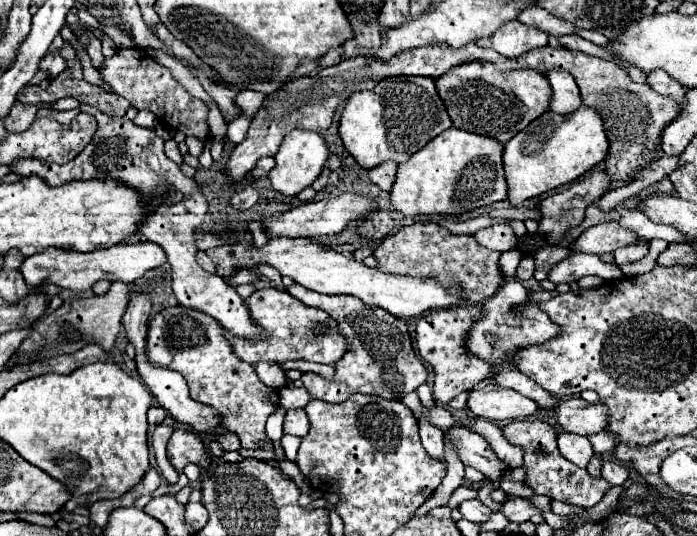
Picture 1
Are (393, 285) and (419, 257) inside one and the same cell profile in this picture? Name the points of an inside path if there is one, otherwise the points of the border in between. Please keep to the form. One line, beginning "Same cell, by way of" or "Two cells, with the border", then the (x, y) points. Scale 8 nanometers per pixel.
Two cells, with the border (377, 267), (380, 272), (385, 272), (386, 274), (411, 276), (412, 278), (421, 279), (437, 279), (443, 283), (443, 287), (457, 287), (464, 300)

